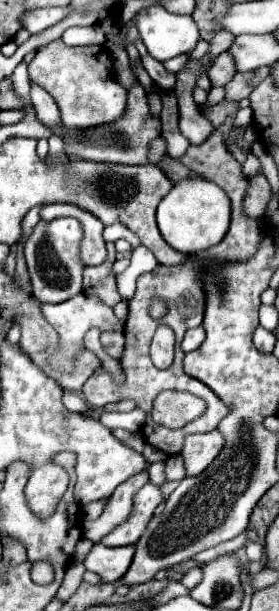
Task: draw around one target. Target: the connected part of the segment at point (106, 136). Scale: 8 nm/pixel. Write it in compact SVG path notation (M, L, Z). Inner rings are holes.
M135 85L127 91L127 109L121 115L121 119L101 125L101 127L89 127L89 129L69 129L63 123L57 127L61 129L63 143L65 143L65 155L75 155L89 161L101 161L101 163L121 163L121 165L145 165L149 163L147 153L153 139L161 135L161 121L159 117L153 117L147 103L147 93L141 85Z

